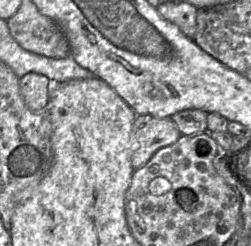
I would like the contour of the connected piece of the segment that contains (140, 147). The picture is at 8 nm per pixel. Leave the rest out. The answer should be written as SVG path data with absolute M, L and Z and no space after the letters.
M136 115L131 131L132 167L144 166L159 149L172 145L181 135L171 117Z

